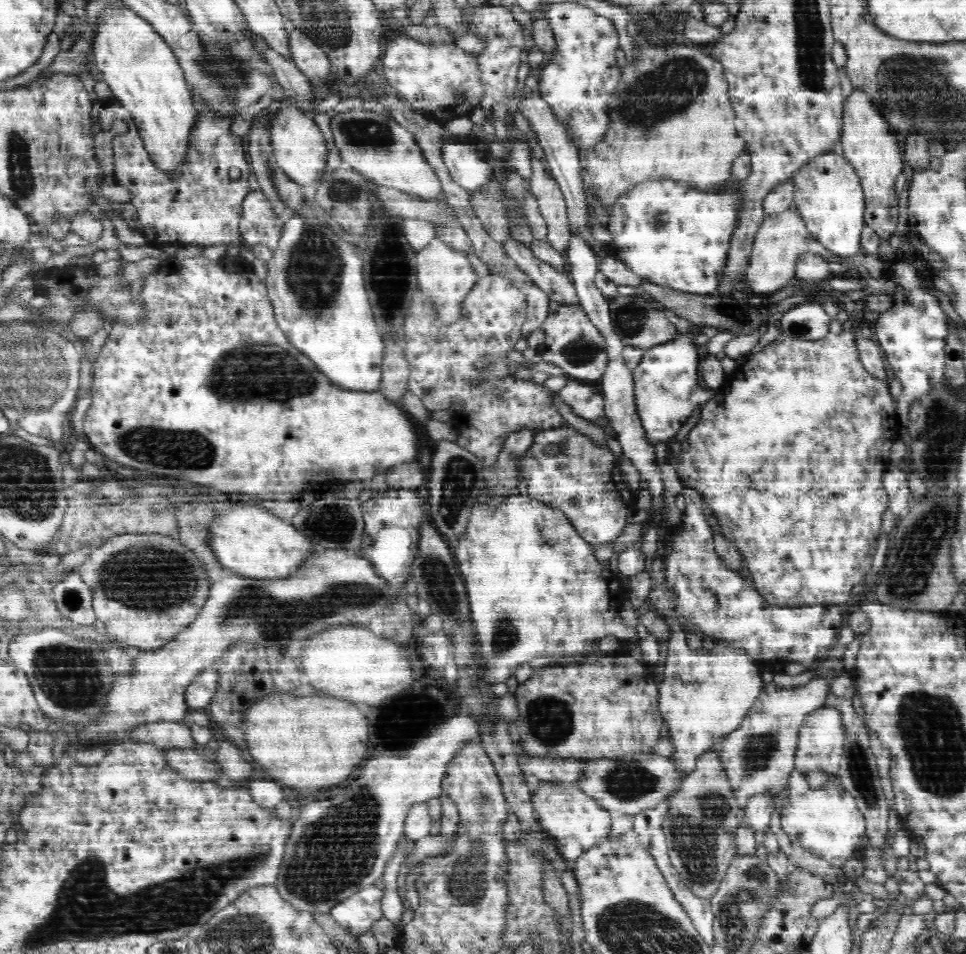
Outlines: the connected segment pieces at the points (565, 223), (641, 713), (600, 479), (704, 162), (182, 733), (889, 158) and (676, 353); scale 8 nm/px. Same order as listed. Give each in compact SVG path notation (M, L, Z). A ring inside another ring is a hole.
M538 160L531 164L533 174L529 180L531 191L538 201L539 210L547 224L546 241L565 253L572 236L564 195L557 180Z
M616 652L601 656L596 662L550 664L533 670L524 684L518 683L516 697L517 716L512 722L515 736L524 756L561 760L612 758L624 754L652 753L660 738L664 719L658 708L658 684L649 674L645 662Z
M572 426L544 430L535 433L536 442L528 448L519 460L520 478L526 480L528 496L548 503L561 510L592 546L613 543L624 530L626 518L635 511L636 493L624 482L619 458L607 446L596 446L587 435ZM549 445L562 445L564 452L559 455L545 453Z
M638 42L638 56L636 62L622 68L620 70L620 82L617 83L616 90L612 94L612 98L608 100L607 112L609 112L608 130L605 131L604 138L596 143L596 146L589 147L588 150L580 150L580 162L583 182L592 186L592 190L596 190L594 194L598 196L598 200L604 204L604 208L610 208L621 194L627 192L628 189L634 188L636 185L644 184L646 181L680 181L692 184L692 187L700 190L712 190L712 186L726 182L730 178L730 164L746 151L746 141L740 137L738 133L734 110L731 105L730 90L727 79L724 78L723 66L712 58L705 50L700 50L691 44L670 44L665 48L661 48L662 44L652 45L650 42Z
M181 721L141 723L129 732L132 739L154 743L164 750L194 749L196 746L196 741L191 735L191 728Z
M854 89L845 98L843 110L843 133L838 150L860 177L866 201L865 224L882 239L888 240L895 234L899 220L898 196L894 191L894 182L902 174L902 151L894 133L890 133L888 121L884 120L872 100L869 100L868 93Z
M679 335L670 342L646 349L639 363L632 369L637 413L645 436L653 446L659 442L670 442L676 432L686 424L692 411L702 408L718 392L713 389L704 390L698 384L701 361L694 338L695 335Z

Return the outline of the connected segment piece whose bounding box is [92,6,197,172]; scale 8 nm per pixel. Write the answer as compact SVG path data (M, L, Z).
M122 6L106 8L100 14L92 49L96 68L111 88L113 100L131 113L151 161L164 171L176 170L184 162L197 108L172 48L147 20Z

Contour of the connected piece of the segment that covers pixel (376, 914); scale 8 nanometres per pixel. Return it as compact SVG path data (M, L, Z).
M376 884L370 885L333 906L329 913L339 925L358 938L372 930L379 918L383 917L382 900L382 889Z

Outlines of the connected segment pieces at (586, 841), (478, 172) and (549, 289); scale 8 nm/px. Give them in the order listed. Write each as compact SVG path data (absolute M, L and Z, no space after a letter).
M542 781L538 790L534 791L532 796L532 805L534 810L538 813L538 829L551 838L557 847L558 852L562 855L566 862L566 875L572 875L572 866L575 861L586 850L590 850L593 846L600 844L600 842L608 838L611 832L612 819L608 810L600 807L594 798L588 797L585 792L582 792L577 786L566 785L566 788L562 786L563 783L551 783Z
M448 138L441 154L450 176L462 188L473 193L489 183L492 166L472 146L460 146Z
M510 238L501 244L505 253L541 288L550 300L574 307L579 304L577 292L568 274L560 273L551 264L534 256L532 249Z

